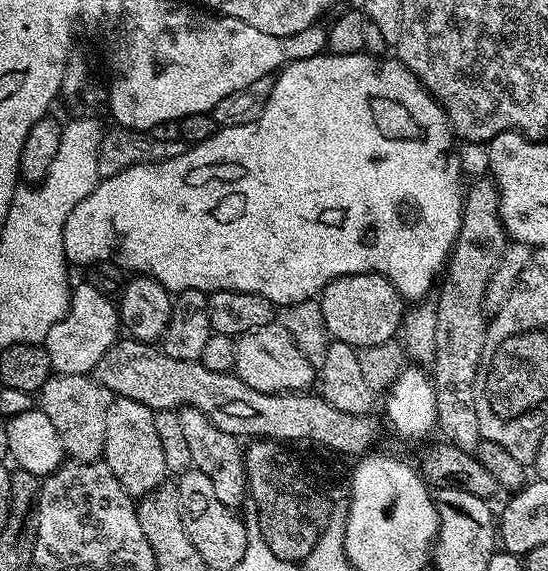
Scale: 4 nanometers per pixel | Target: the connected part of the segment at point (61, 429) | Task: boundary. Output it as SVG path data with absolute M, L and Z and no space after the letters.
M54 373L36 394L36 401L42 413L52 419L52 427L56 427L56 435L60 435L65 456L75 461L96 461L103 456L108 407L114 398L108 387L104 387L95 377L85 373Z

